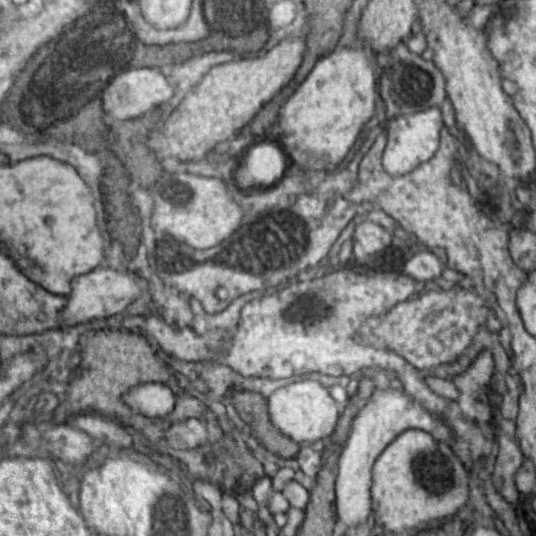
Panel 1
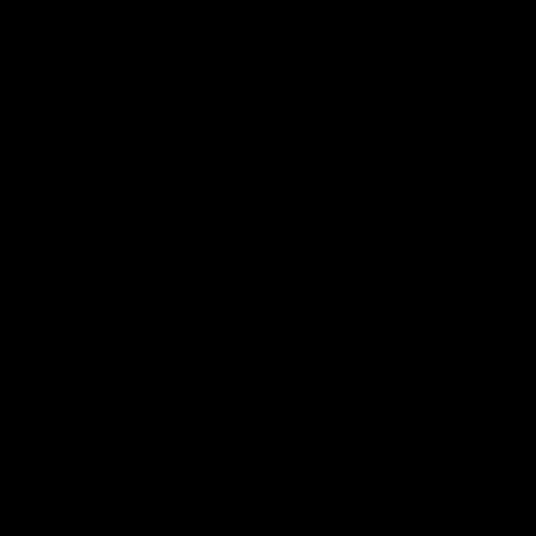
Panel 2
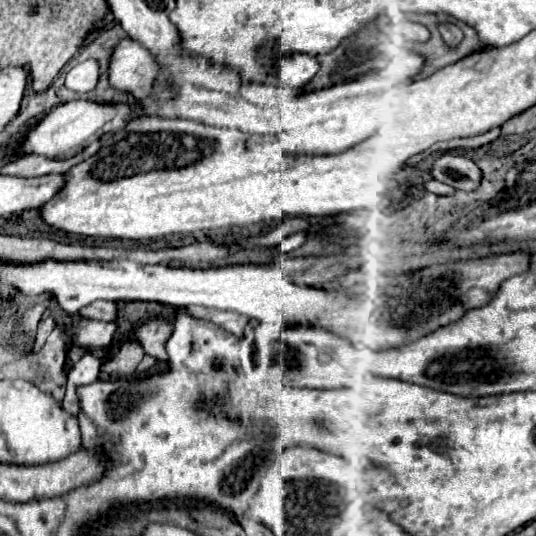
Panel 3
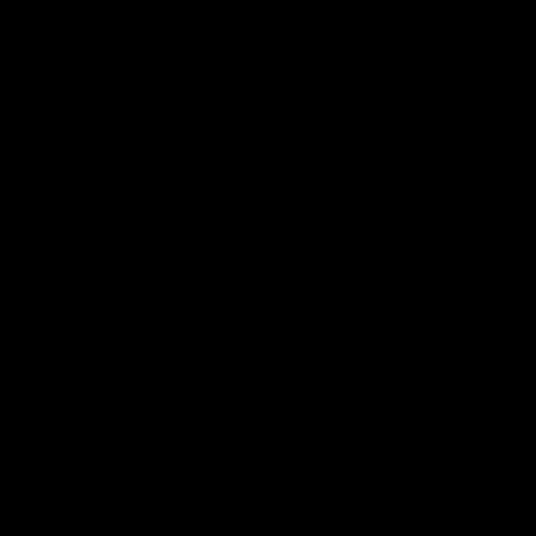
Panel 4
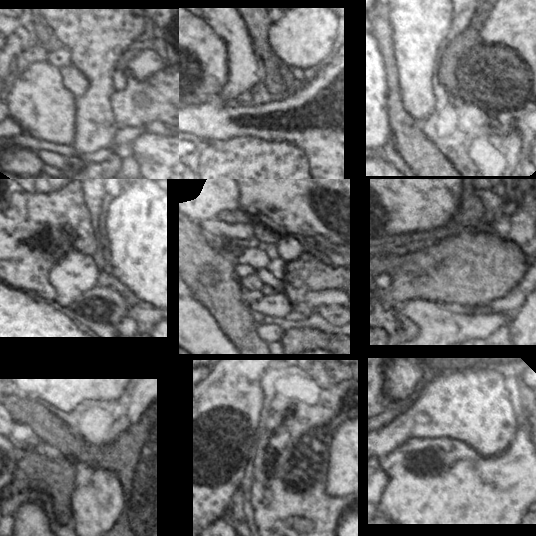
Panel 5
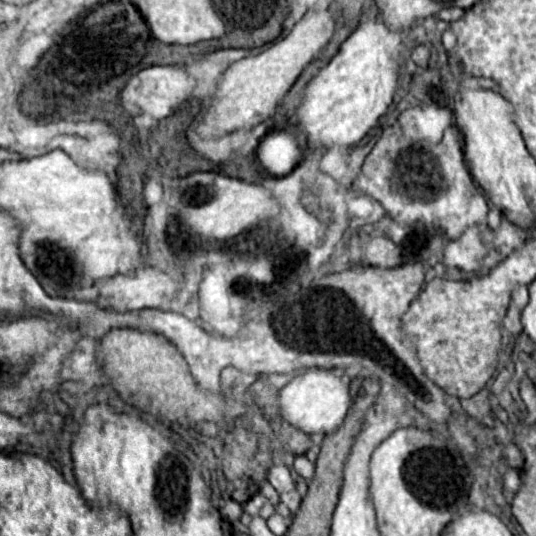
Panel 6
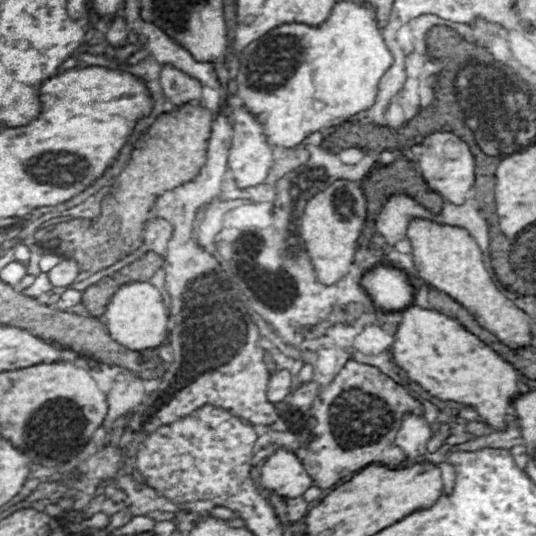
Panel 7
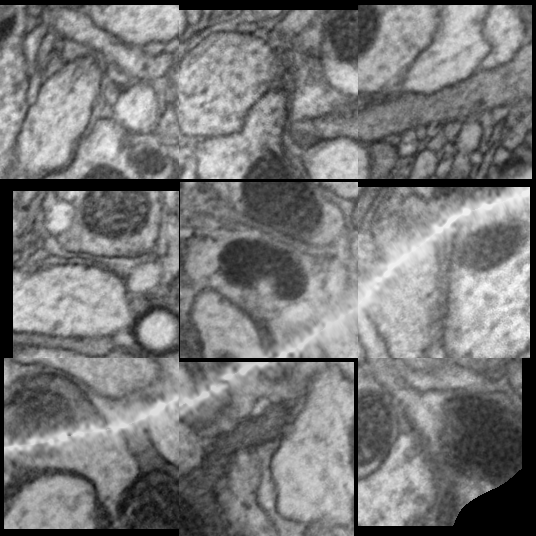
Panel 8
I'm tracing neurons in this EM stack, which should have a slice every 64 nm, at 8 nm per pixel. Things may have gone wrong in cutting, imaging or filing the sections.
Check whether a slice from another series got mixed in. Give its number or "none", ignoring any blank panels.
3

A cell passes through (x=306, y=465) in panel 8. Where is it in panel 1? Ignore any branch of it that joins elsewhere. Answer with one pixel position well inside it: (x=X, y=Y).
(x=42, y=216)

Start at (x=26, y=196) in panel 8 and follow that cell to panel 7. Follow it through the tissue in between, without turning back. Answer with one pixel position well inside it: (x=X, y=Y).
(x=446, y=472)

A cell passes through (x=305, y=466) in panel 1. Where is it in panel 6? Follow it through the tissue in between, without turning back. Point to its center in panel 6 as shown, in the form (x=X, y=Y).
(x=305, y=469)

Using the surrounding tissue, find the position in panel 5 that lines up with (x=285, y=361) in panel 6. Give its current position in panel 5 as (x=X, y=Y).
(x=203, y=396)

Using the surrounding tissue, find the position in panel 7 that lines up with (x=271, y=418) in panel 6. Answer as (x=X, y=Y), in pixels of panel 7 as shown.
(x=118, y=268)

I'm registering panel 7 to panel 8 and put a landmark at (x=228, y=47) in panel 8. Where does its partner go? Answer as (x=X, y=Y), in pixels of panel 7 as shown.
(x=170, y=483)

